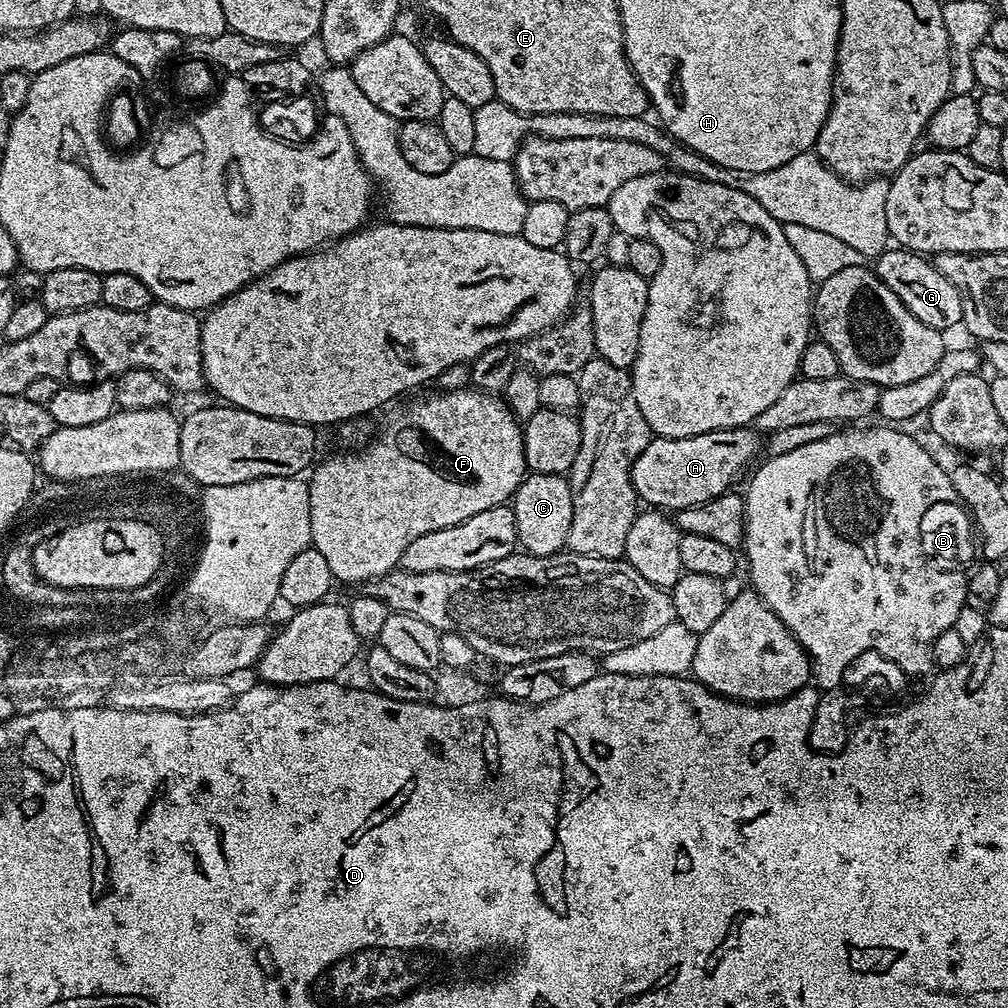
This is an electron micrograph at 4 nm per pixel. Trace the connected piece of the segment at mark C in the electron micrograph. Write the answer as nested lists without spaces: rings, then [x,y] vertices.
[[[537,472],[525,475],[510,501],[510,507],[516,523],[516,538],[523,551],[531,556],[553,556],[567,545],[574,514],[572,485],[567,475]]]

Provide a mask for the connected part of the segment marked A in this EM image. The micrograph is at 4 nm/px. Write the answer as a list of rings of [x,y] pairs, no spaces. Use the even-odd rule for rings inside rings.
[[[748,426],[707,432],[690,438],[657,436],[648,443],[646,450],[642,450],[642,454],[638,454],[632,467],[632,485],[637,497],[656,510],[679,510],[710,502],[710,498],[720,496],[735,485],[732,483],[736,480],[736,474],[761,446],[761,437]]]

